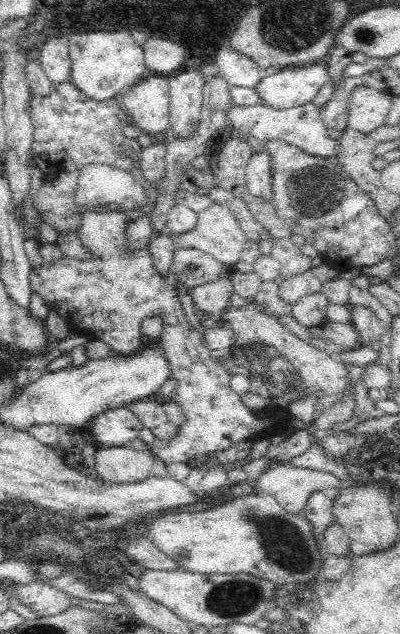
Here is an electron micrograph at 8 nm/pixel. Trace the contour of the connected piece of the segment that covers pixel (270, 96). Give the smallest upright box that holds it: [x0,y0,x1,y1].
[255,59,329,110]

